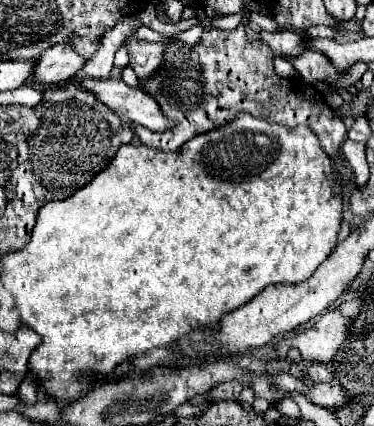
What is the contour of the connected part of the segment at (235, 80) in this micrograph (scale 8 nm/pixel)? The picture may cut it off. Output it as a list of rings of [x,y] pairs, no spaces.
[[[240,24],[238,28],[232,30],[207,28],[192,48],[170,44],[164,52],[164,64],[160,64],[156,74],[150,76],[148,80],[138,80],[138,82],[140,82],[142,90],[146,90],[152,98],[158,100],[164,116],[168,116],[168,120],[172,120],[172,128],[168,132],[152,132],[148,128],[140,128],[138,124],[132,126],[138,140],[156,150],[178,150],[190,138],[204,134],[208,130],[214,130],[226,122],[232,122],[240,112],[248,112],[256,118],[268,120],[270,124],[284,124],[290,128],[294,128],[298,124],[310,126],[312,132],[320,138],[328,156],[334,156],[334,158],[346,136],[346,126],[344,126],[342,118],[330,110],[322,92],[314,90],[312,84],[304,84],[304,82],[302,82],[302,90],[296,90],[296,84],[292,80],[276,76],[274,66],[272,66],[272,50],[264,42],[250,42],[246,36],[244,24]]]

